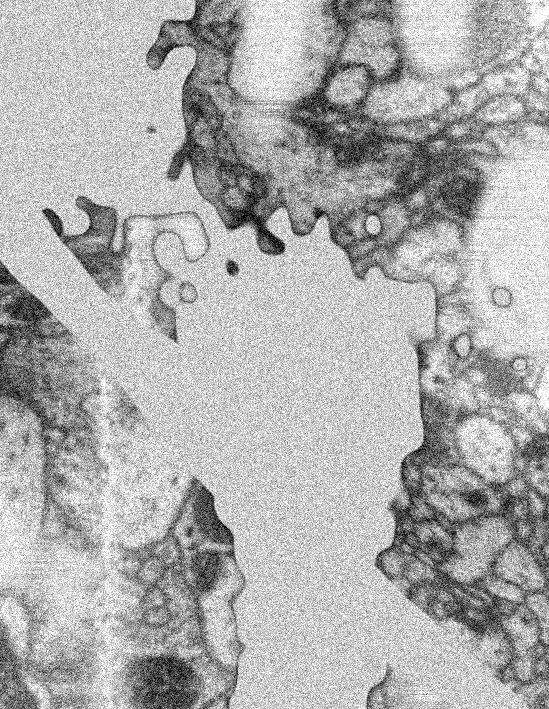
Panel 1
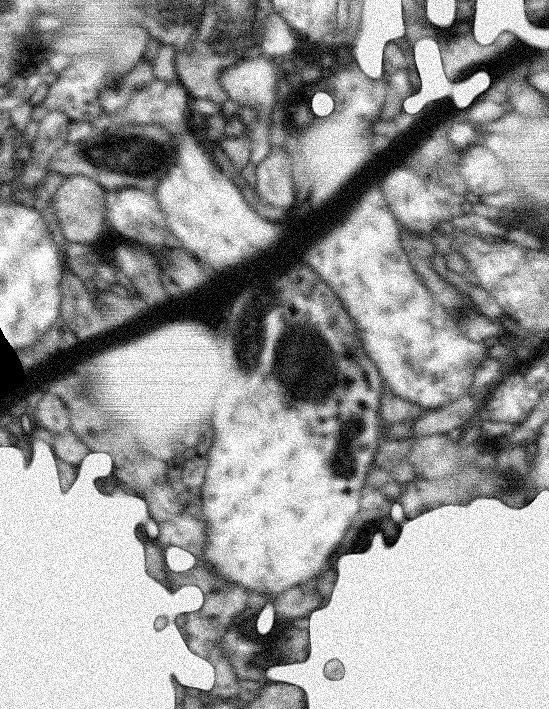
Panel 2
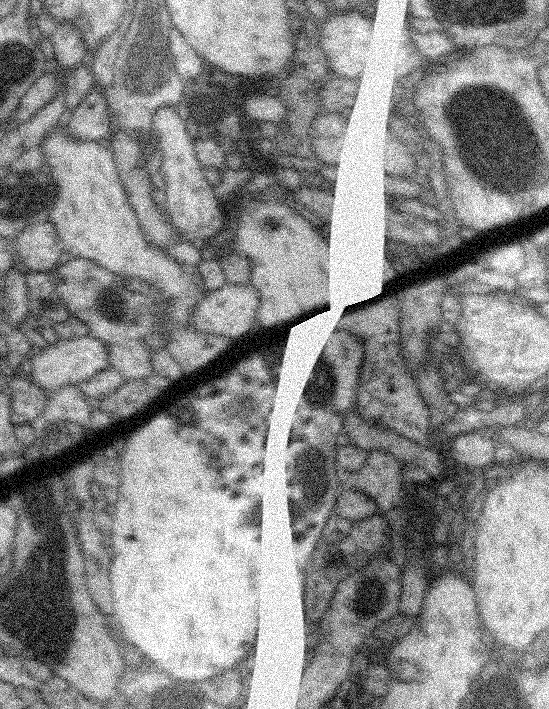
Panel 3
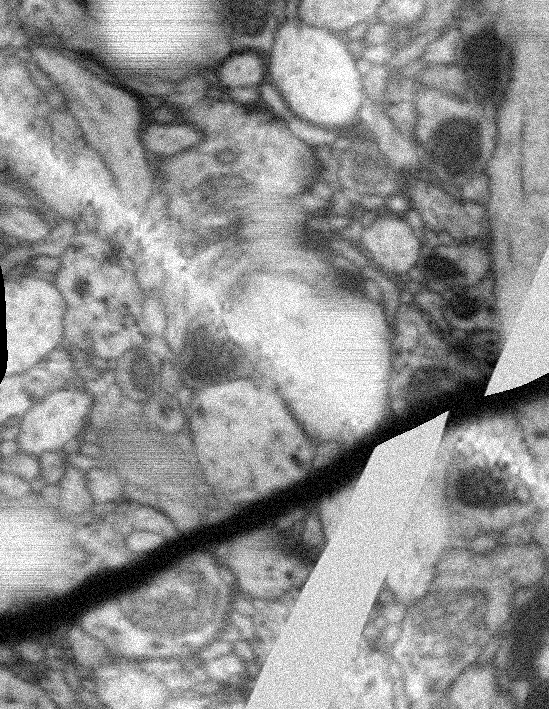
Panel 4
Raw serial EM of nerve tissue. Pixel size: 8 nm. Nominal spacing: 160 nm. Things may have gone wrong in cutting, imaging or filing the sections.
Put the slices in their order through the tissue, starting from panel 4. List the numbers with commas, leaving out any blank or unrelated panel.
4, 1, 2, 3

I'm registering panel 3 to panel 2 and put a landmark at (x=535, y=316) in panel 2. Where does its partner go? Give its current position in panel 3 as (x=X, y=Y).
(x=500, y=370)

